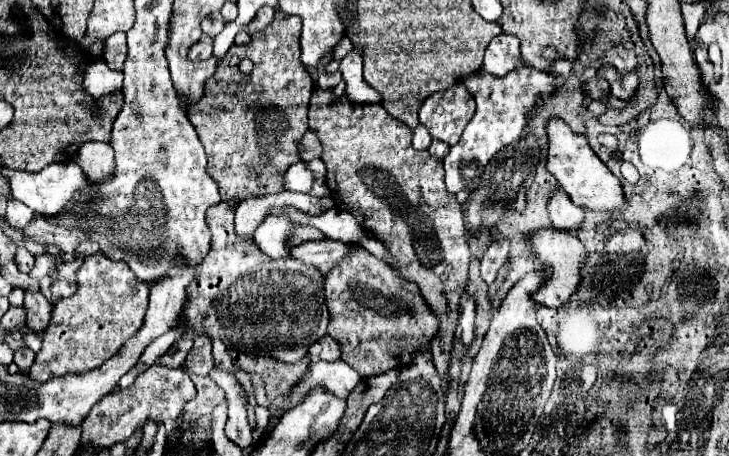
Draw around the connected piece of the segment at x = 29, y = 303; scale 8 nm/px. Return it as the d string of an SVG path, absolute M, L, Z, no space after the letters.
M25 290L25 310L27 310L27 328L35 334L41 334L47 330L51 320L51 302L43 294L33 294Z

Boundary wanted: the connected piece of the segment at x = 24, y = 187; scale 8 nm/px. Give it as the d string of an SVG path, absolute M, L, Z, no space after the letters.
M59 162L43 168L41 172L21 172L21 170L7 170L3 168L1 174L9 180L11 194L15 200L27 204L35 214L43 214L47 218L53 218L69 208L69 204L75 202L91 202L91 198L83 192L87 188L87 178L83 170L75 162Z

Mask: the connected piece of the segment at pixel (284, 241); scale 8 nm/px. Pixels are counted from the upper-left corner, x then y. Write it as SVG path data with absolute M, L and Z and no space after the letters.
M269 214L253 234L254 240L272 259L285 258L293 248L289 238L293 236L295 224L297 222L293 222L287 214Z

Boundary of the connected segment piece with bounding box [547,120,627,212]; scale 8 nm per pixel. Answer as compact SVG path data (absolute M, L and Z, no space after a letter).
M549 120L547 132L549 132L547 170L551 170L551 174L557 178L559 186L573 200L573 204L577 204L581 208L589 208L593 212L623 212L627 200L625 200L621 182L597 158L597 154L589 146L587 138L581 134L575 134L567 124L563 124L563 120Z

